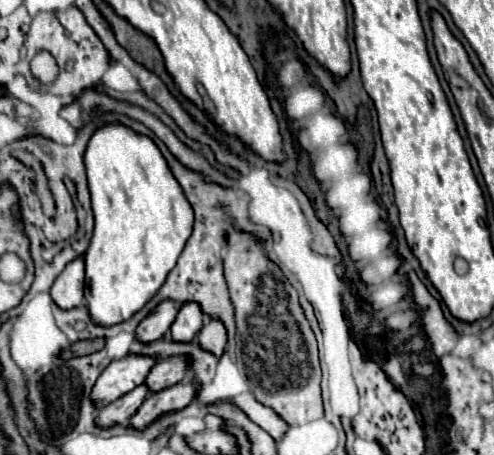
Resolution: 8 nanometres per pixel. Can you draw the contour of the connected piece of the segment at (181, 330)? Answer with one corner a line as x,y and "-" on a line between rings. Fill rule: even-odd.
184,303
176,315
176,321
172,323
172,339
174,341
192,341
196,333
202,329
204,313
198,303

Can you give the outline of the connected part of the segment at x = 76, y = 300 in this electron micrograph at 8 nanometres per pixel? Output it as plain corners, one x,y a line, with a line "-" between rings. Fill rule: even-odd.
84,255
76,257
66,265
66,269
56,277
50,295
62,309
72,309
84,303

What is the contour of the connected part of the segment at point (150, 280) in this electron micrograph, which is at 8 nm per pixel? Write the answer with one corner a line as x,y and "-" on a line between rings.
118,121
104,123
92,133
86,145
84,165
94,211
94,235
86,249
86,307
98,325
116,325
140,311
162,287
192,235
194,211
156,143

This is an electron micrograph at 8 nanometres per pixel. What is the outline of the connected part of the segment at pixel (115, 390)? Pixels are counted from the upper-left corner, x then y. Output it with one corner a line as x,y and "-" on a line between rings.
124,355
116,361
112,361
104,373
98,377
92,397
98,407
108,405
110,401
116,401
118,397
126,395
140,383
144,383
148,371
156,363
156,357
152,355

